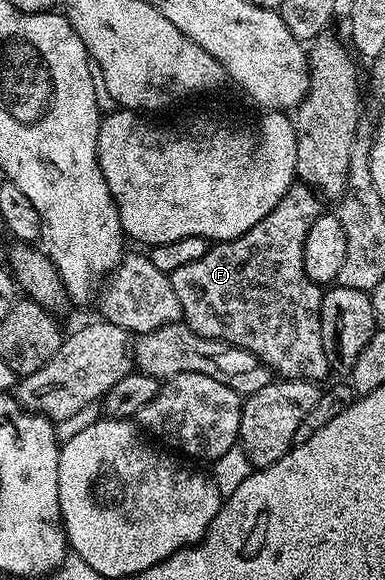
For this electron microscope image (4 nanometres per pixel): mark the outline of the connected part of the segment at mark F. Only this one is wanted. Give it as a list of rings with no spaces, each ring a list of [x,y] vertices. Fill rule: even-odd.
[[[295,185],[285,194],[283,201],[279,201],[279,205],[275,205],[275,209],[271,209],[271,213],[267,213],[267,217],[263,217],[263,221],[259,221],[259,225],[251,225],[251,229],[247,229],[247,233],[234,239],[214,242],[209,251],[203,253],[203,257],[199,257],[199,261],[190,261],[187,265],[168,272],[171,289],[175,289],[175,297],[179,297],[183,322],[203,337],[221,339],[239,349],[247,349],[247,353],[255,353],[255,357],[259,357],[259,361],[263,361],[269,366],[270,372],[277,374],[278,371],[278,376],[281,379],[305,379],[308,383],[320,384],[321,379],[331,375],[327,353],[323,353],[323,329],[321,328],[321,296],[323,291],[318,284],[311,281],[311,277],[307,277],[307,269],[303,269],[303,245],[307,241],[307,229],[311,229],[311,225],[315,225],[315,221],[319,221],[319,217],[323,213],[321,203],[323,204],[322,196],[318,195],[312,187]]]

